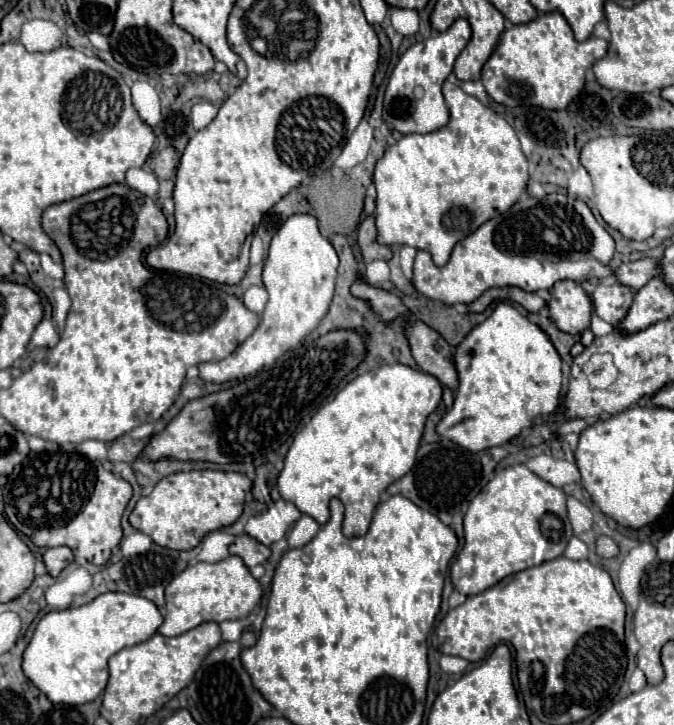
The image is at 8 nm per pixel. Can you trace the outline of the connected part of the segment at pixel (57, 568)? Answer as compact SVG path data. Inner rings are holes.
M60 546L60 548L48 548L44 552L44 564L48 568L48 574L50 576L60 576L60 572L64 568L68 568L70 564L74 562L74 554L72 550L68 550L66 546Z

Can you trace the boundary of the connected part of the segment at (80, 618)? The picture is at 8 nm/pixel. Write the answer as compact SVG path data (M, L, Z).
M106 592L92 602L48 612L36 626L24 652L24 674L56 704L86 704L96 700L108 684L108 658L122 648L152 638L164 618L154 602L136 594Z

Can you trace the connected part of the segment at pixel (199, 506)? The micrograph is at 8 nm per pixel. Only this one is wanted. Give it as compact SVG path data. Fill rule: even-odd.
M192 470L162 478L150 496L142 496L130 514L130 524L148 534L158 546L172 550L192 550L200 540L214 530L234 524L246 502L252 480L246 474L222 470Z

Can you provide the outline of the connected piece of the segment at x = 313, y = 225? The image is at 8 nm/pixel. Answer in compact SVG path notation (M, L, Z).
M310 214L290 216L270 242L270 254L266 258L262 274L270 300L262 314L260 326L228 358L198 364L200 378L206 382L228 382L252 376L264 366L274 364L306 334L310 334L328 312L328 306L334 296L336 270L338 270L338 254L334 246L320 234L318 220Z

